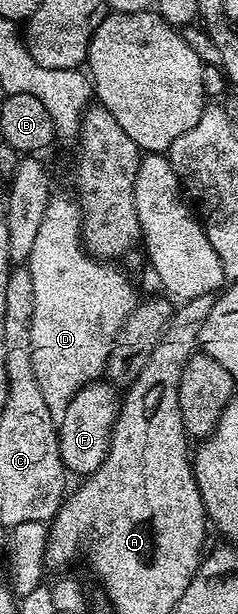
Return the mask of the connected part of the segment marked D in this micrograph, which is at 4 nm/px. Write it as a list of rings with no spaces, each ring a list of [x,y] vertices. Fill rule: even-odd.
[[[59,193],[49,199],[27,263],[34,289],[31,356],[44,403],[57,424],[63,420],[67,404],[75,400],[75,392],[104,375],[115,336],[139,301],[132,280],[117,267],[120,265],[95,258],[86,250],[81,240],[83,210],[74,202]]]

